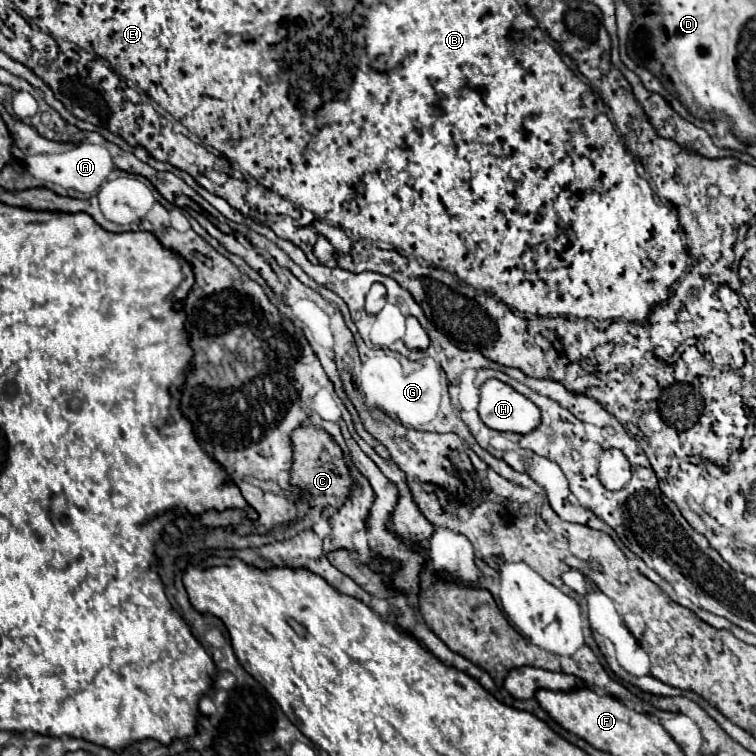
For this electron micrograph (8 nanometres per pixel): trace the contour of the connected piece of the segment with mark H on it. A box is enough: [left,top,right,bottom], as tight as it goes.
[478,378,542,434]

